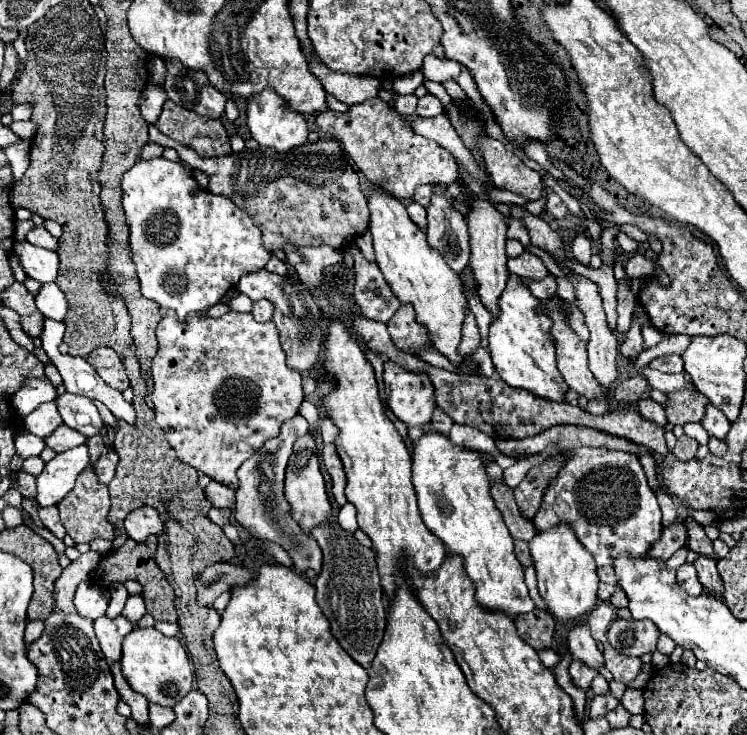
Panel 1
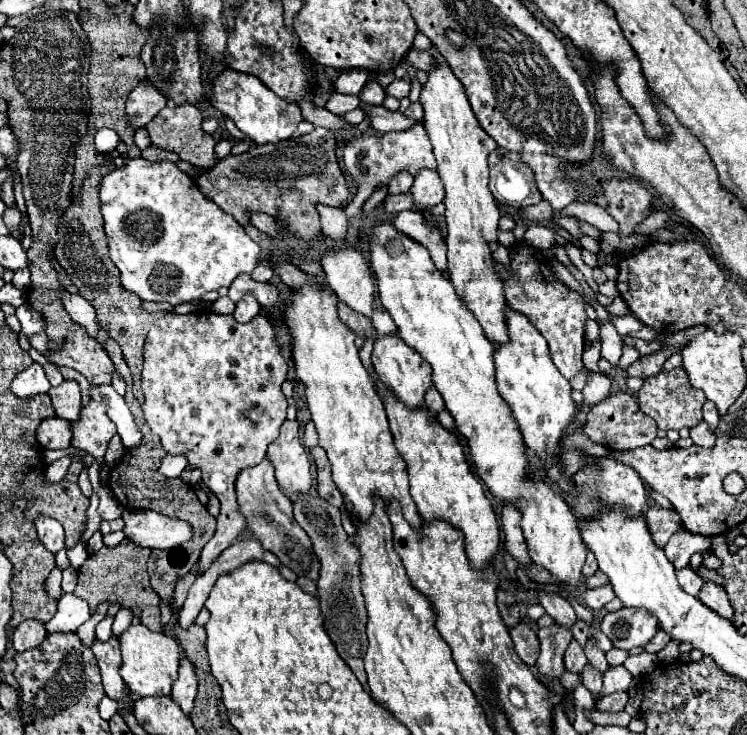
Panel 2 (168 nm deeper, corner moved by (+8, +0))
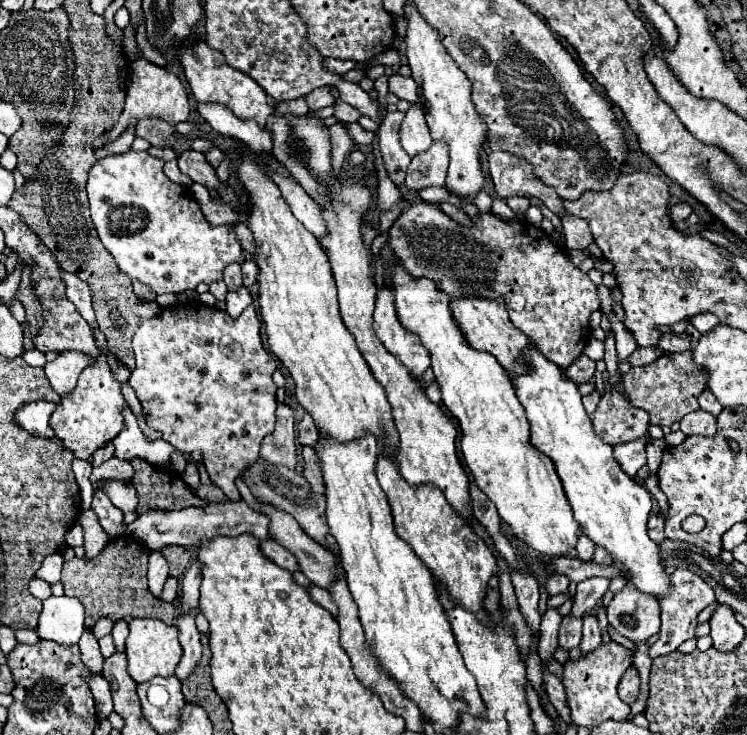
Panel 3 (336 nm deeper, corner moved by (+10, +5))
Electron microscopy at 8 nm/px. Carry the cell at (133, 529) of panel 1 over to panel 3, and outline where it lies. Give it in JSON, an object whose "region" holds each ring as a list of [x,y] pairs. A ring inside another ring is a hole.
{"region":[[[244,501],[232,503],[208,503],[206,507],[188,507],[180,511],[144,511],[136,517],[134,523],[126,525],[126,533],[146,545],[150,551],[158,551],[166,545],[182,545],[182,547],[196,547],[202,539],[214,539],[220,535],[242,535],[250,533],[258,539],[268,539],[268,519],[250,509]]]}

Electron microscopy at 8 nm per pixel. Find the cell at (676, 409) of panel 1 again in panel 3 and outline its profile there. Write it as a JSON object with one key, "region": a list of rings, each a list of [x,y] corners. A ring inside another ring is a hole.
{"region":[[[690,351],[684,353],[664,353],[650,365],[632,367],[624,375],[624,393],[634,407],[644,409],[650,415],[650,423],[660,427],[670,427],[680,423],[684,415],[698,411],[698,397],[706,389],[706,371],[692,367]]]}

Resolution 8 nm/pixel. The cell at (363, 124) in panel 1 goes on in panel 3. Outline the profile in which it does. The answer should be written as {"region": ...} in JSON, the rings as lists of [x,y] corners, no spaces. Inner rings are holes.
{"region":[[[412,105],[412,109],[406,111],[406,117],[400,127],[400,145],[410,157],[428,151],[432,145],[432,137],[426,127],[424,111],[420,109],[420,105]]]}

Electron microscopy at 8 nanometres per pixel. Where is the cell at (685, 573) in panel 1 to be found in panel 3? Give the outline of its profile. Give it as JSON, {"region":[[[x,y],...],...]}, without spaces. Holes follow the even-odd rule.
{"region":[[[676,569],[670,579],[672,579],[674,589],[672,589],[672,593],[670,593],[668,597],[664,597],[664,599],[660,601],[660,607],[662,607],[662,615],[660,615],[660,617],[662,617],[662,625],[660,625],[658,641],[656,641],[656,643],[650,647],[650,651],[648,651],[648,655],[650,655],[652,659],[656,659],[656,657],[660,657],[660,655],[666,655],[666,653],[672,653],[672,651],[678,649],[678,645],[680,645],[682,641],[692,639],[692,637],[694,637],[694,627],[696,627],[696,615],[698,615],[704,607],[712,605],[714,599],[716,599],[712,587],[710,587],[708,583],[704,583],[698,575],[694,575],[694,573],[688,571],[688,569]]]}

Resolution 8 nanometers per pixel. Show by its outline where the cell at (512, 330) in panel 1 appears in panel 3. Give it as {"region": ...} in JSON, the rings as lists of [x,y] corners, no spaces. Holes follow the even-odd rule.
{"region":[[[534,343],[524,347],[522,363],[528,373],[512,375],[512,383],[530,421],[530,443],[552,459],[574,519],[580,523],[584,535],[590,537],[596,547],[610,553],[612,563],[622,569],[626,583],[656,599],[670,595],[672,583],[662,565],[660,549],[646,533],[646,521],[652,509],[650,493],[618,467],[612,447],[594,435],[578,387],[562,369],[550,363]]]}

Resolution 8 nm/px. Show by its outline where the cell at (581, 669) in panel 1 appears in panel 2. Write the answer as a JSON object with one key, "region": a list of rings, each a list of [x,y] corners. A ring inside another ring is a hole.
{"region":[[[572,640],[570,646],[568,646],[568,650],[566,650],[566,654],[564,654],[566,670],[570,670],[570,672],[582,672],[584,666],[586,666],[586,662],[588,660],[586,660],[584,648],[576,640]]]}

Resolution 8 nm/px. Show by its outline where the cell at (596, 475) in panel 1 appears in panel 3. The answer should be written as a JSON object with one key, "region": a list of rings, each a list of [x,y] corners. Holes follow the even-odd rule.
{"region":[[[638,439],[634,443],[622,443],[618,447],[614,447],[614,459],[620,463],[622,471],[628,477],[636,477],[636,471],[646,463],[646,455],[644,455],[644,445],[646,439]]]}

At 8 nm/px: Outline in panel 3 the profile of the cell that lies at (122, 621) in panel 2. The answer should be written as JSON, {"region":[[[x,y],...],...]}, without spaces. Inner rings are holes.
{"region":[[[118,619],[118,621],[114,623],[114,629],[112,629],[112,637],[114,637],[114,645],[116,645],[116,649],[124,651],[126,635],[128,635],[128,623],[126,623],[124,619]]]}

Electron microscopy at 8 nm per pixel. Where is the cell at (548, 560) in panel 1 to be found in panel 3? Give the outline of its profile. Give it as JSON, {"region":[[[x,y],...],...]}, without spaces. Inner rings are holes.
{"region":[[[398,259],[390,265],[388,273],[398,321],[404,329],[418,335],[430,351],[442,403],[458,419],[462,431],[460,449],[476,485],[496,505],[498,515],[510,525],[512,533],[530,549],[544,557],[570,555],[576,547],[580,525],[572,517],[554,465],[546,455],[538,455],[530,447],[528,419],[514,395],[508,373],[494,355],[474,351],[468,345],[450,311],[450,295],[438,291],[432,279],[414,279]]]}

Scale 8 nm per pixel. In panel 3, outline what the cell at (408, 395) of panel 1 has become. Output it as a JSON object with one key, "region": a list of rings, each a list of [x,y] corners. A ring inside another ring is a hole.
{"region":[[[382,289],[378,293],[374,311],[374,333],[382,341],[382,345],[404,367],[408,367],[414,379],[422,377],[422,373],[430,367],[430,353],[426,351],[426,347],[414,333],[400,327],[394,311],[394,295],[390,289]]]}

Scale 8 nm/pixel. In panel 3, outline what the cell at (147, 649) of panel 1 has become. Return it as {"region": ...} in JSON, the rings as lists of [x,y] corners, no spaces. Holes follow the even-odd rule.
{"region":[[[132,619],[130,635],[126,639],[126,657],[128,657],[128,673],[136,683],[146,683],[152,677],[170,677],[180,661],[182,647],[178,643],[178,631],[174,625],[166,625],[158,619]]]}

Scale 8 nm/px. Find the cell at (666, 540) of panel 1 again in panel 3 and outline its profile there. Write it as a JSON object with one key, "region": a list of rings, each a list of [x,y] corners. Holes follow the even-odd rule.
{"region":[[[658,513],[650,515],[650,519],[648,519],[648,535],[656,543],[662,543],[662,539],[666,539],[666,535],[664,535],[664,519]]]}

